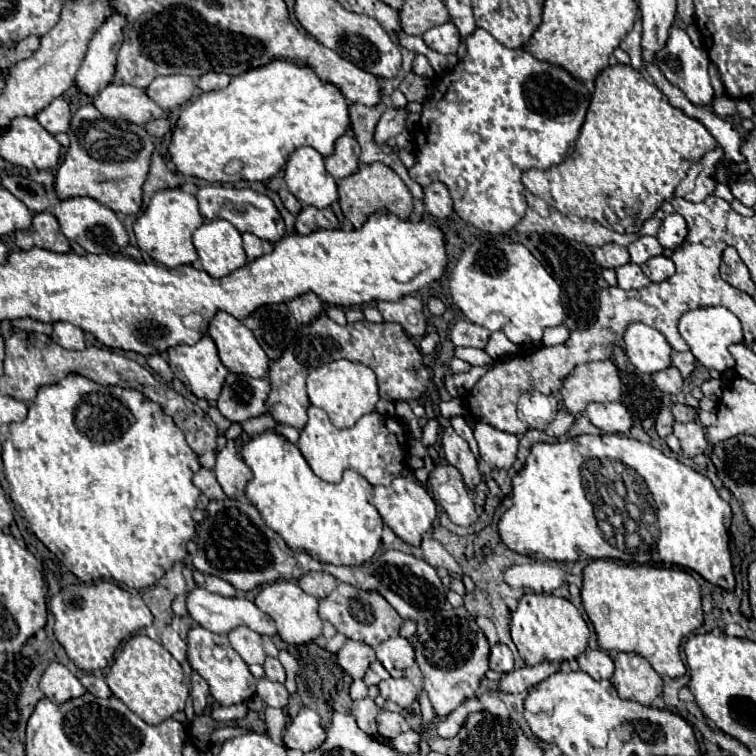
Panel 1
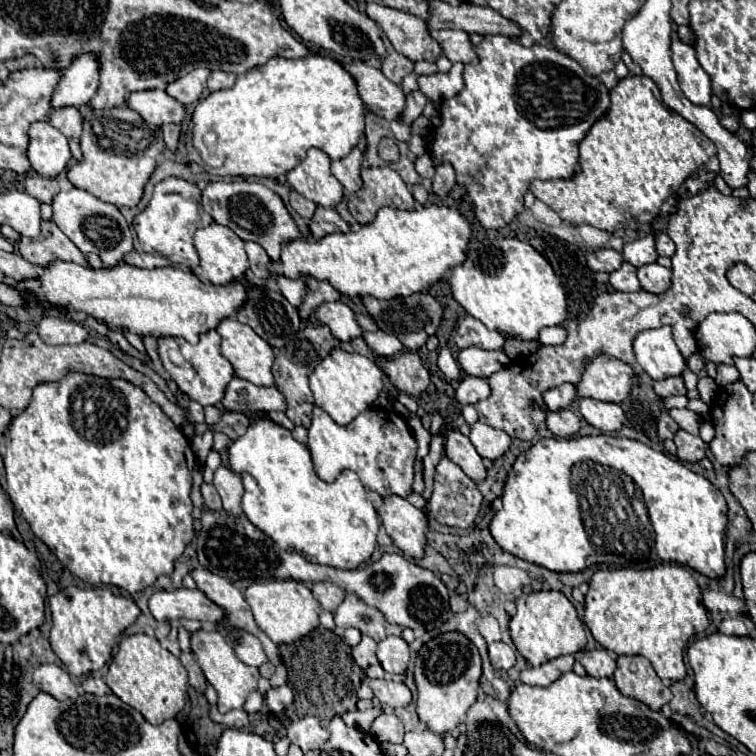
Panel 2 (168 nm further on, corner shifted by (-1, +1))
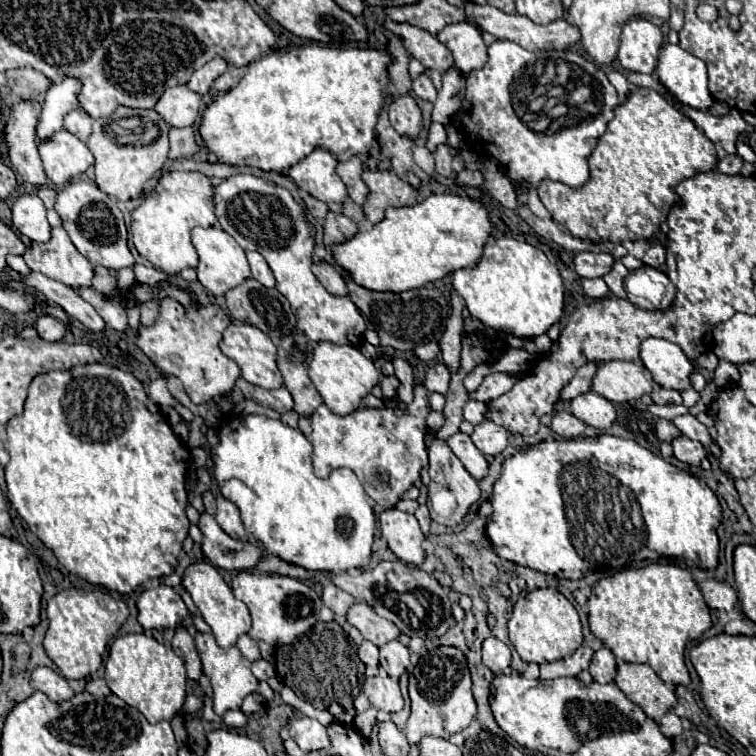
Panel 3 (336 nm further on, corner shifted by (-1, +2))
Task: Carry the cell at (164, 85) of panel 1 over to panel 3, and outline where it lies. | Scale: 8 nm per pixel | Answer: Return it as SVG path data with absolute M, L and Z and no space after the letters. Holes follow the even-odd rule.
M213 57L213 61L205 63L201 69L197 69L191 77L191 81L187 83L189 89L201 93L201 95L207 95L213 87L213 81L225 73L229 69L229 63L223 59L223 57Z

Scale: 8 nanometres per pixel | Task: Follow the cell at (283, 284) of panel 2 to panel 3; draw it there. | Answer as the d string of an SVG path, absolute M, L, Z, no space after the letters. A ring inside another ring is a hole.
M233 175L215 187L215 215L225 233L229 233L245 251L259 251L277 279L277 291L287 297L297 317L297 327L311 341L331 341L361 345L365 319L357 305L345 297L335 297L311 273L313 265L313 229L305 211L293 195L271 181L255 175Z

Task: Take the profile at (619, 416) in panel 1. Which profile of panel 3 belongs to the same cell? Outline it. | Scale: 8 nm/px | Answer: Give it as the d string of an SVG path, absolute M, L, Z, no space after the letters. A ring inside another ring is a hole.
M593 391L571 399L571 413L583 423L597 429L609 429L617 417L613 403Z

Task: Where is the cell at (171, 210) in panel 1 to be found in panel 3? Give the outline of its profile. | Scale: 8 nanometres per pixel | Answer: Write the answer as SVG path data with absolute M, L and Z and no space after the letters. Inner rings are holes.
M173 171L167 173L159 179L157 187L151 191L151 195L131 213L131 235L133 235L133 245L139 251L139 255L147 261L151 261L157 269L177 275L183 269L195 269L199 263L197 251L191 243L191 229L193 227L213 227L217 223L215 211L213 211L213 183L207 175L199 171Z

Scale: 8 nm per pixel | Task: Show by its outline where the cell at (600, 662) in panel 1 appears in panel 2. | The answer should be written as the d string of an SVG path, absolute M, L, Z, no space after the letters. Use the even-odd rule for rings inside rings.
M599 648L599 650L583 650L577 654L577 660L583 664L583 668L587 670L589 676L595 678L613 678L615 672L615 660L609 658L607 650Z

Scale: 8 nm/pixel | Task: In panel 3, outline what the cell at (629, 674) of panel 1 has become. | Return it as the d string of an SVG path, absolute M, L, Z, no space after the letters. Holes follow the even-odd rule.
M617 661L615 685L653 721L661 721L661 717L677 705L673 689L665 685L649 665Z

